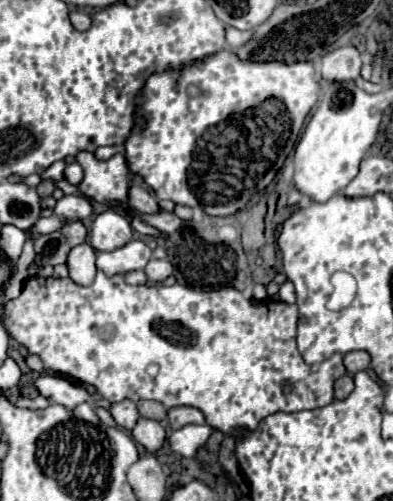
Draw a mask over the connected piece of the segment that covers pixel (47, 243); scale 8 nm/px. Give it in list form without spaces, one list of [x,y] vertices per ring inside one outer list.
[[[73,221],[71,225],[65,225],[63,229],[49,233],[49,235],[39,235],[35,241],[35,261],[33,267],[55,267],[59,263],[67,261],[69,251],[83,243],[87,239],[87,229],[83,227],[81,221]]]

